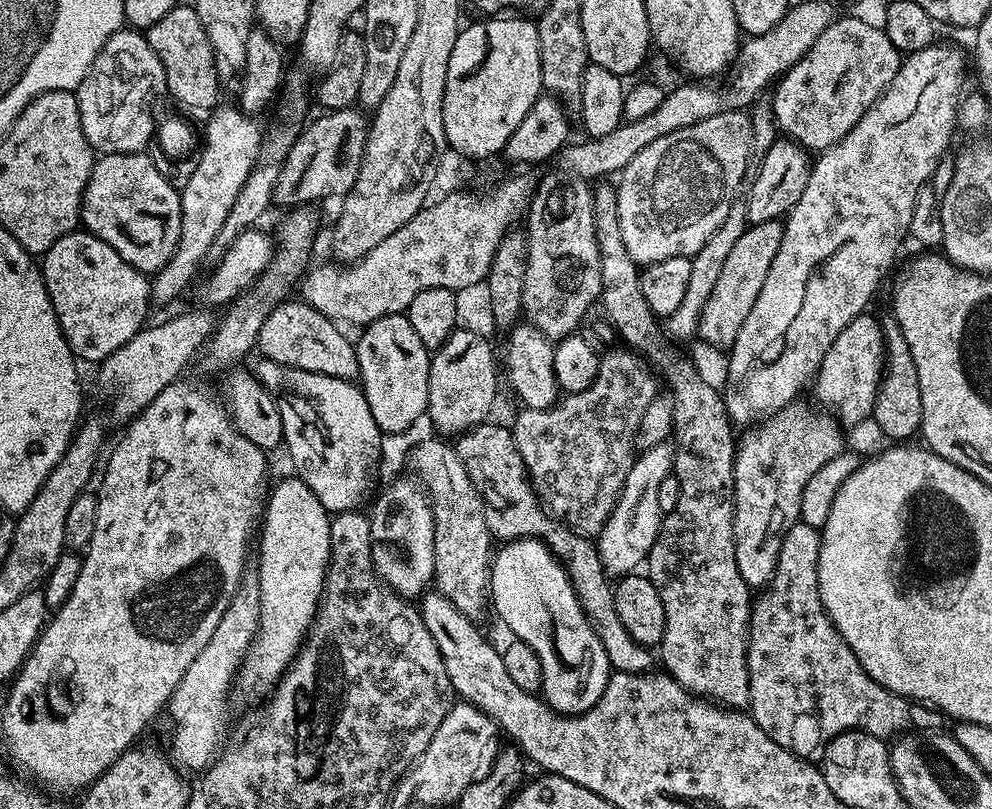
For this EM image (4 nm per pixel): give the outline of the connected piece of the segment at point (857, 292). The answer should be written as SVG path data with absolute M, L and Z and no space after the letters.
M933 42L917 52L909 52L903 57L898 74L888 83L888 88L883 96L879 96L858 118L854 127L843 136L843 138L834 146L825 148L823 152L815 157L810 182L806 182L806 190L802 190L802 198L788 213L783 221L784 233L782 234L782 246L778 246L778 255L774 257L774 262L770 262L770 274L766 274L766 283L762 285L762 290L758 293L758 302L754 302L754 307L750 309L750 314L746 317L746 322L742 322L742 330L738 330L738 338L734 338L728 356L728 385L722 388L724 405L728 411L728 417L731 418L733 425L743 426L751 425L753 422L759 422L772 413L777 412L779 408L784 408L787 404L793 403L796 396L804 388L804 383L811 381L817 370L820 368L822 358L830 346L834 346L834 338L850 326L850 322L855 316L861 315L864 308L872 300L872 295L880 288L880 283L884 280L884 275L888 272L888 267L896 260L896 255L900 252L904 240L908 236L908 227L910 226L910 214L914 210L914 202L918 190L934 174L940 160L945 159L948 143L952 140L952 131L957 131L956 107L960 104L962 89L964 84L964 56L952 44L940 44Z

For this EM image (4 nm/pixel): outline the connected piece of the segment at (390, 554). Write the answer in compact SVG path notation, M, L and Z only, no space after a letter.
M409 478L394 481L376 501L374 500L371 501L372 512L370 511L368 521L376 575L400 596L423 597L436 575L434 514L432 505L428 502L428 493L415 479Z

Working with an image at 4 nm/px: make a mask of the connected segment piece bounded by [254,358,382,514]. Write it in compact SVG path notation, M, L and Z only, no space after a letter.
M273 360L257 361L254 375L276 399L295 475L314 490L314 498L329 514L357 511L360 503L369 499L368 491L376 480L382 439L363 391L350 380L282 366Z

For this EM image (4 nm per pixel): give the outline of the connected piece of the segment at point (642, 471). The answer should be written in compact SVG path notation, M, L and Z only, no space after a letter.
M671 443L659 444L650 450L640 452L626 474L622 494L604 524L598 537L600 560L609 573L632 574L645 563L648 551L654 546L660 529L662 514L658 510L658 486L667 476L673 475L672 463L676 453Z

